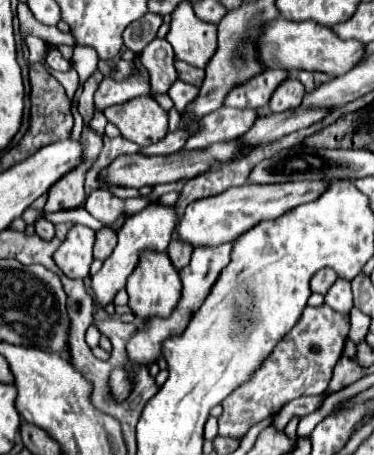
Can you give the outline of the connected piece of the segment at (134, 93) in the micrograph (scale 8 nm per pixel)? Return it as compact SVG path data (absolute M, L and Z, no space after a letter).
M135 55L133 59L135 71L133 75L129 75L123 81L111 81L109 77L105 77L97 91L95 91L95 107L97 109L105 109L109 105L117 105L117 103L125 103L131 101L135 97L143 97L149 95L151 85L149 85L149 73L141 63L141 55Z

